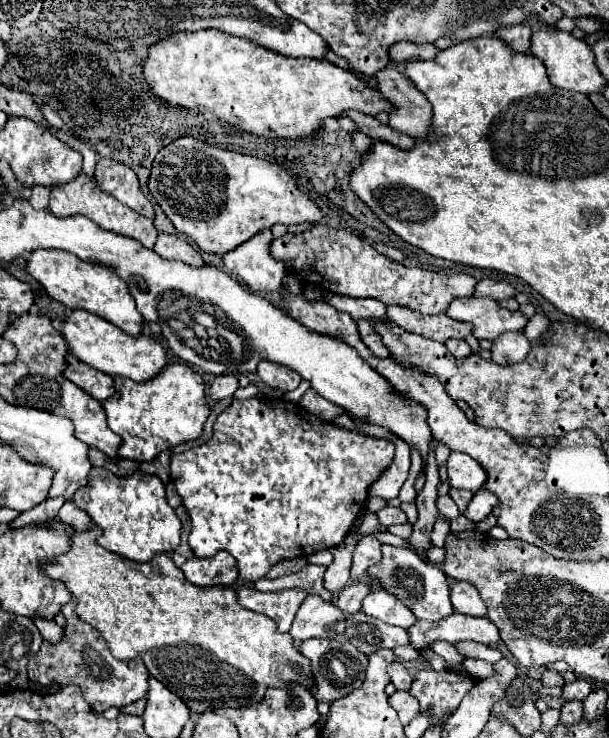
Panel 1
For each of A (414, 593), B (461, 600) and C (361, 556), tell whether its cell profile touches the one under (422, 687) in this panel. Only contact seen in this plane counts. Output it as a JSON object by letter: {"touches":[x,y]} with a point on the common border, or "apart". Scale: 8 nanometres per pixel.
{"A":"apart","B":"apart","C":"apart"}

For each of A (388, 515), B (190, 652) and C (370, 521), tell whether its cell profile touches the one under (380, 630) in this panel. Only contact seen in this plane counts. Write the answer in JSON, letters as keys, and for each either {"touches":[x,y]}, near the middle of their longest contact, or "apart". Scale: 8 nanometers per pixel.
{"A":"apart","B":{"touches":[292,636]},"C":"apart"}

